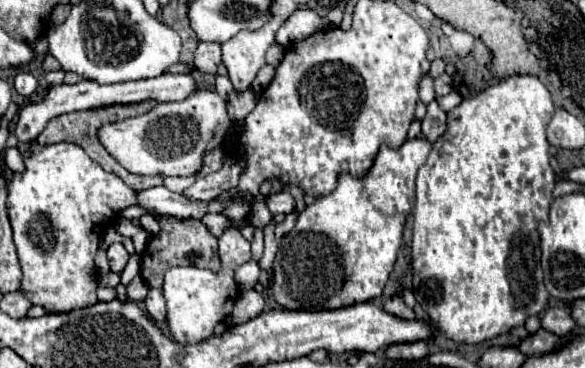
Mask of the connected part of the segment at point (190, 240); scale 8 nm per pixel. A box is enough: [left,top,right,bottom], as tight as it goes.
[141,216,221,288]

